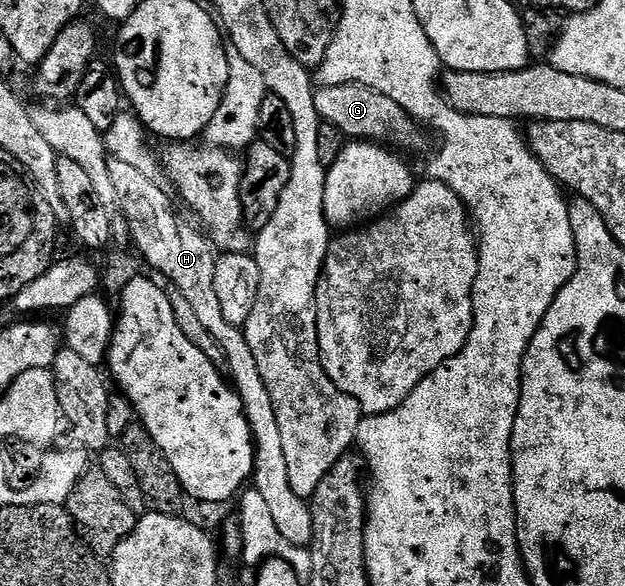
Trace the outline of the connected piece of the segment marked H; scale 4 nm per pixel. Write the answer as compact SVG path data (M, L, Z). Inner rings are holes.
M114 159L110 162L110 170L122 213L130 221L135 248L138 247L143 259L159 273L159 278L167 277L167 282L183 293L202 326L223 349L229 380L240 395L254 435L252 488L260 491L266 501L280 535L284 535L284 539L293 545L309 546L314 539L314 517L310 513L307 498L292 491L292 483L288 479L288 462L284 460L280 423L276 423L276 407L272 407L272 395L268 395L268 386L260 376L260 367L252 355L252 347L248 347L245 332L239 326L228 323L228 319L224 319L224 311L220 311L220 298L216 295L216 250L210 238L201 228L182 226L169 195L161 189L163 186L150 181L148 175L143 175L141 171L136 171L132 163Z

